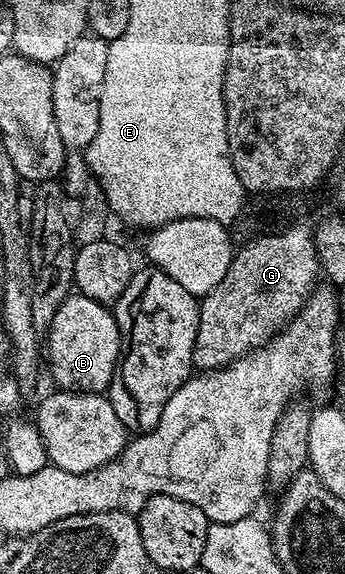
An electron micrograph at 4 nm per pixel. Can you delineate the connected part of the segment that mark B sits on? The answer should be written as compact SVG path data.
M72 292L57 307L53 323L45 334L45 361L51 364L51 377L60 390L68 393L106 394L111 376L119 364L119 323L108 306L89 299L83 293Z

